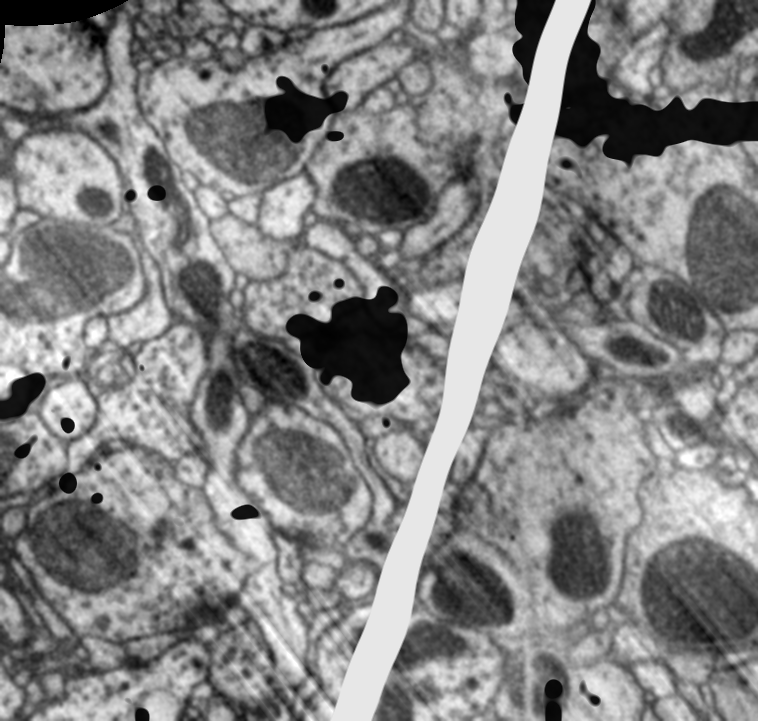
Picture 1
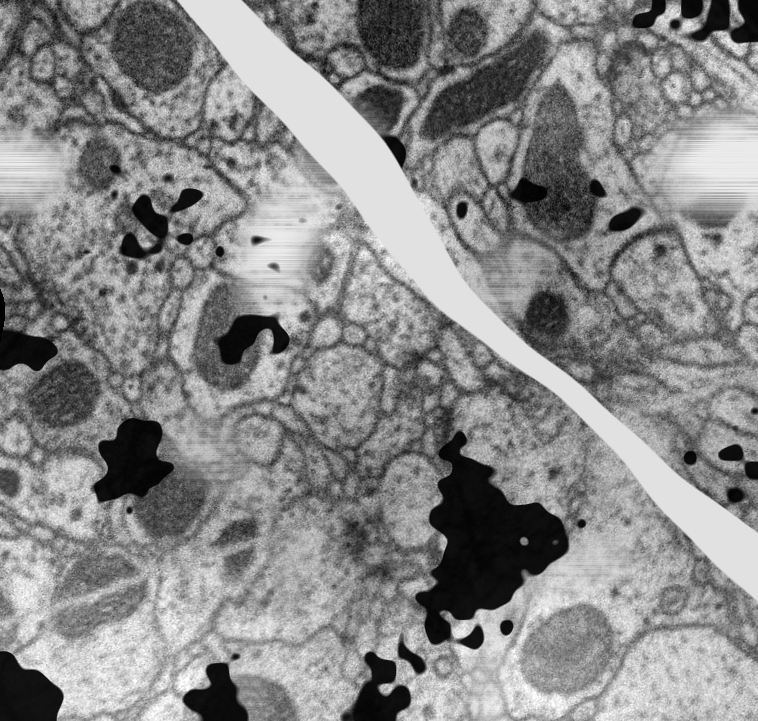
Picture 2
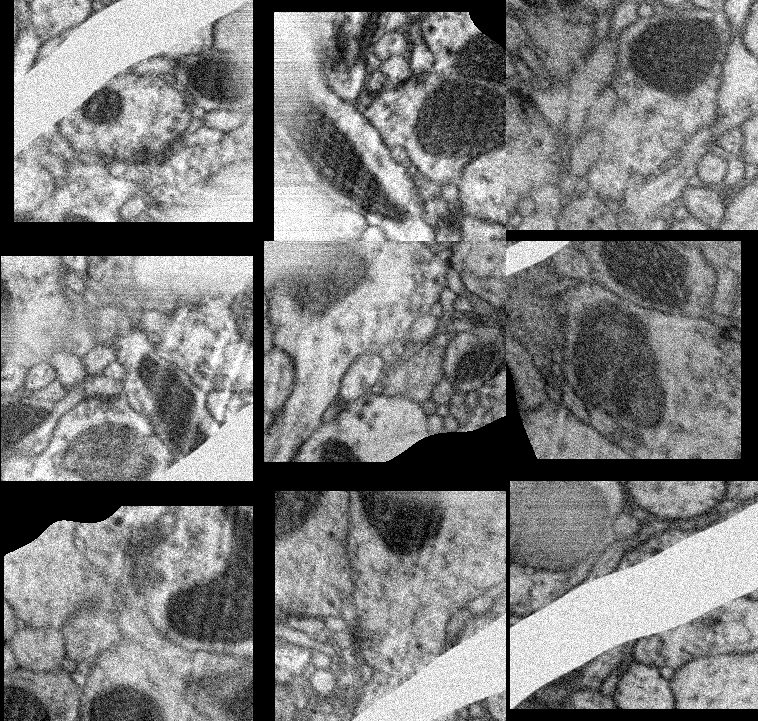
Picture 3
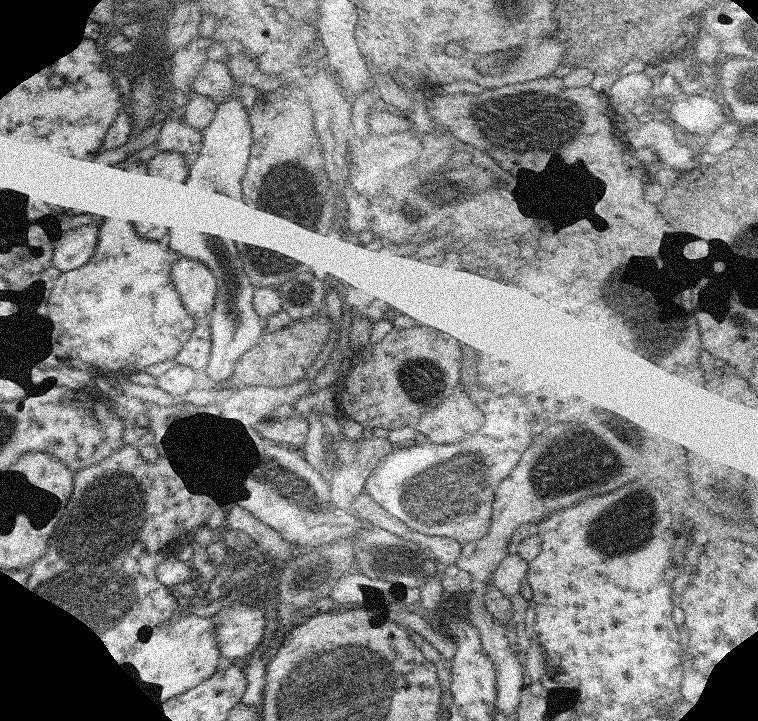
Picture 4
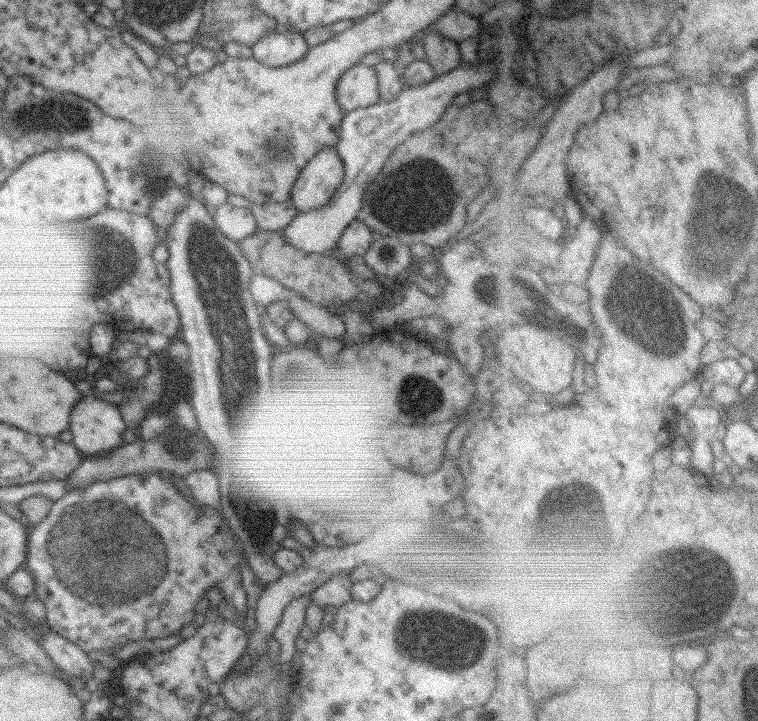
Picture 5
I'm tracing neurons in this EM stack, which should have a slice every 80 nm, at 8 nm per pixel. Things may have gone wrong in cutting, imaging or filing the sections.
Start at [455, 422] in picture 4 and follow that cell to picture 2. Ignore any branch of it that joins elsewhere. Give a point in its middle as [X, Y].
[257, 435]

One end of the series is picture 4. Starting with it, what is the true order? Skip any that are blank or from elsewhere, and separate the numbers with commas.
4, 5, 3, 1, 2

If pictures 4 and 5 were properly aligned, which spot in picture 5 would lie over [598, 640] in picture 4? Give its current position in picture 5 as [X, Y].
[346, 699]

